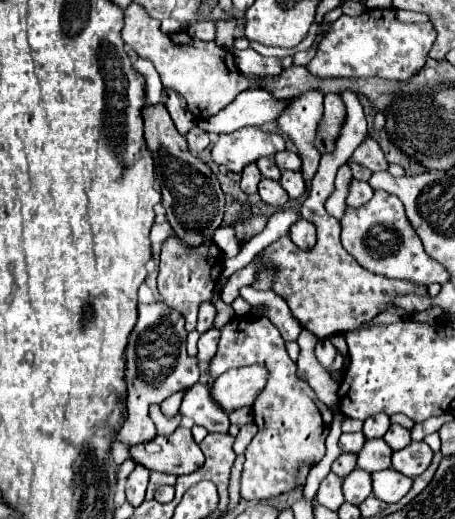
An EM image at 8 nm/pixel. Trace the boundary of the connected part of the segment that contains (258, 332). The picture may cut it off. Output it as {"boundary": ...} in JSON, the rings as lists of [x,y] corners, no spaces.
{"boundary":[[[261,316],[257,320],[239,318],[237,330],[221,330],[219,350],[213,356],[213,360],[211,360],[209,374],[217,378],[225,370],[251,366],[255,362],[263,362],[267,366],[269,382],[267,382],[263,394],[259,394],[259,398],[253,404],[253,416],[255,416],[253,420],[255,420],[259,432],[255,434],[255,438],[251,440],[251,444],[245,450],[245,468],[243,468],[243,478],[241,478],[241,496],[245,500],[271,500],[271,498],[277,498],[277,496],[293,490],[297,466],[301,462],[317,464],[323,458],[323,454],[325,454],[325,438],[327,438],[329,428],[331,428],[331,410],[317,400],[317,396],[309,388],[309,384],[305,384],[305,382],[301,382],[297,378],[295,362],[287,356],[285,342],[283,342],[279,330],[265,316]]]}

